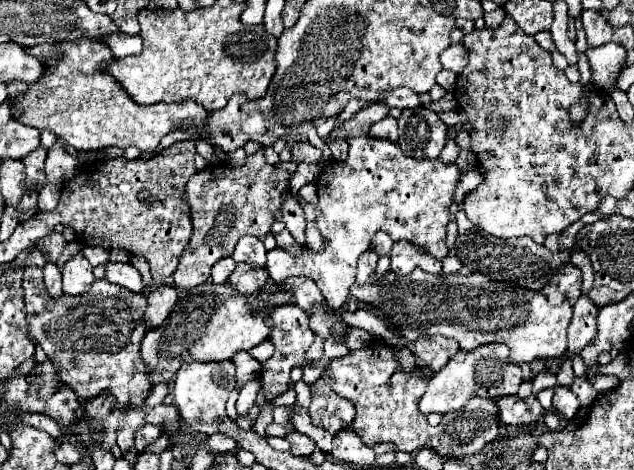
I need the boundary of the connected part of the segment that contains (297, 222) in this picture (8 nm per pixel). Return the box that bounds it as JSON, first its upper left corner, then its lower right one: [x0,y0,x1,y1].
[283,196,307,248]

